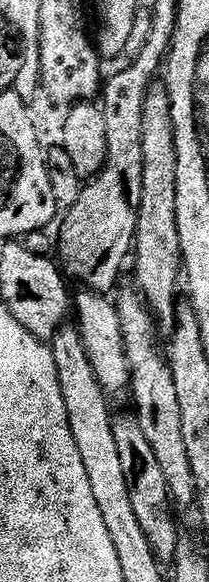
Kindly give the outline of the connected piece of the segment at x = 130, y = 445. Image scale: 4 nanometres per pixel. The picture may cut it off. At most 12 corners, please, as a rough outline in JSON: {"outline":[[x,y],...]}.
{"outline":[[137,414],[114,419],[136,521],[159,564],[180,530],[168,481]]}

